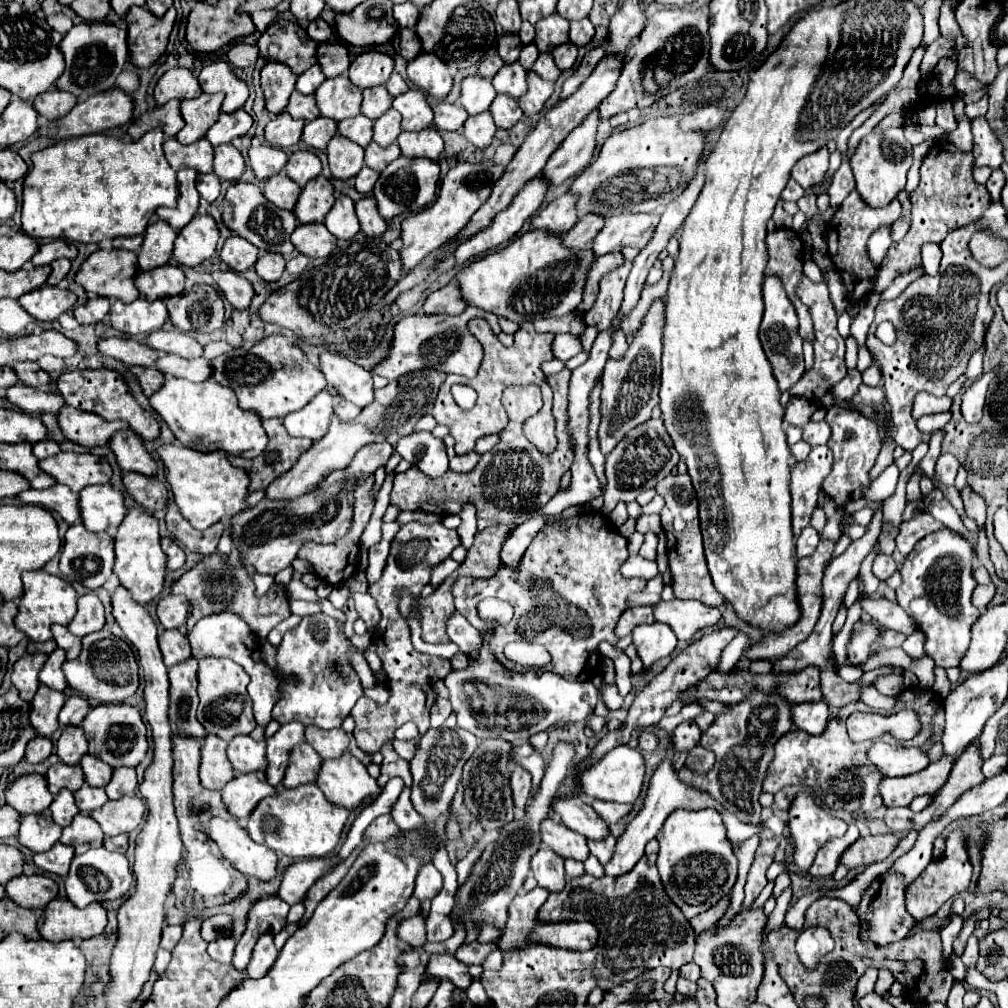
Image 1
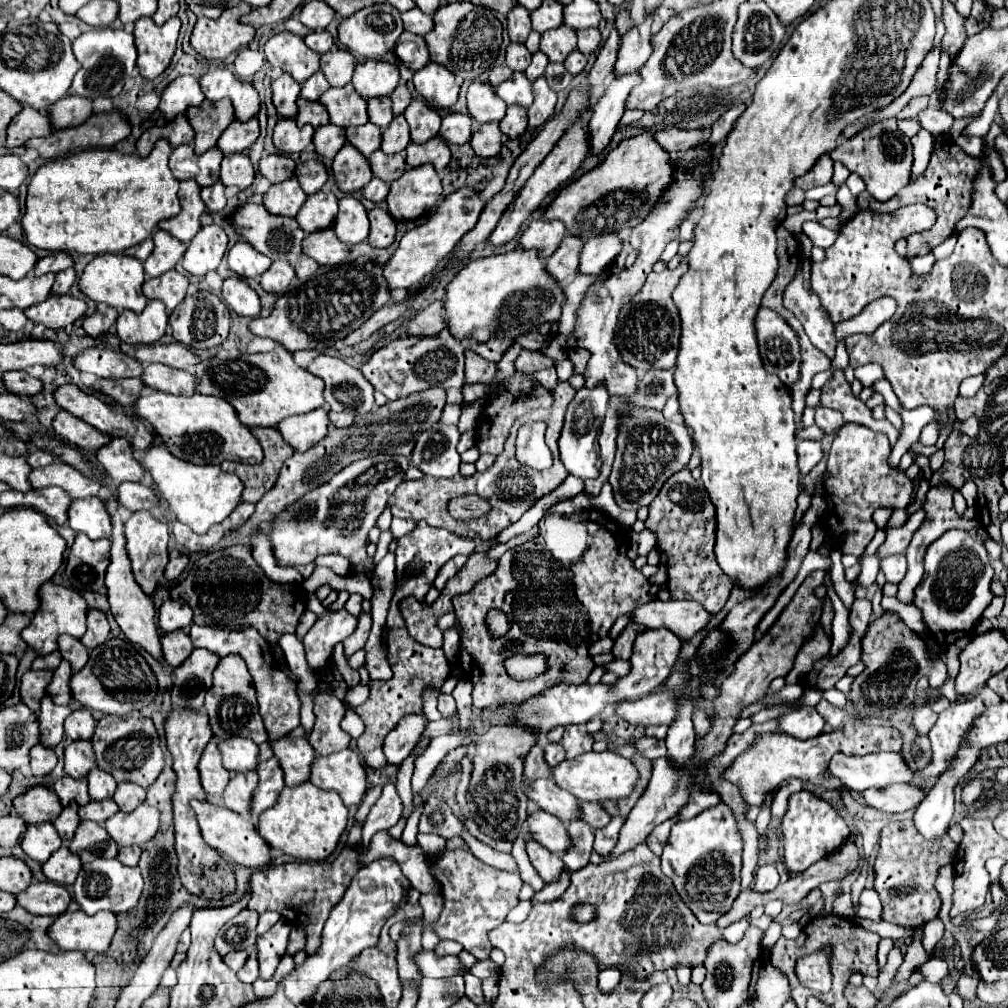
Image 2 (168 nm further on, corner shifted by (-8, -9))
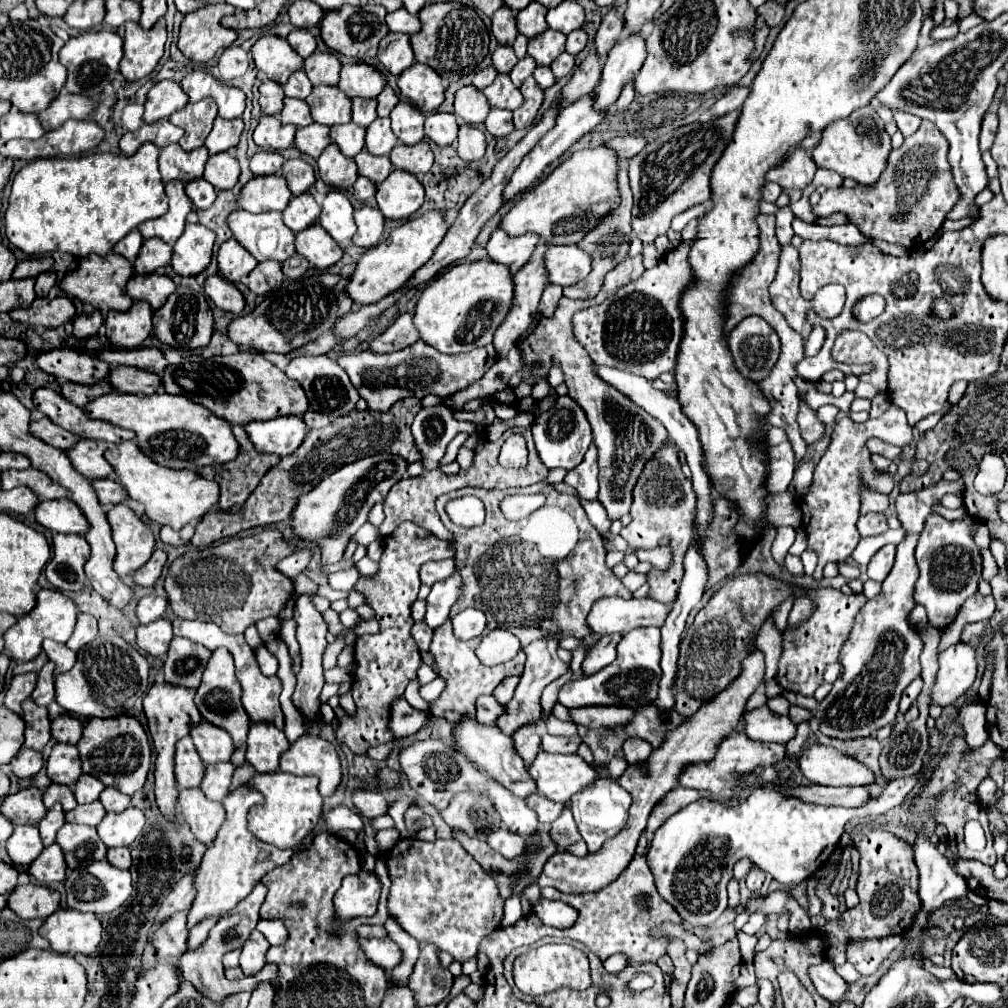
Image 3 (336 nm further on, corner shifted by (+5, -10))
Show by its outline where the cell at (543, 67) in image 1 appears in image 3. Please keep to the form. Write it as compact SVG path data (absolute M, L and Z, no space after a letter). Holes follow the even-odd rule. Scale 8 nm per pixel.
M538 66L538 68L534 70L534 80L538 82L538 86L540 86L542 90L550 88L550 86L556 82L556 78L554 78L552 70L550 70L550 68L546 68L546 66Z

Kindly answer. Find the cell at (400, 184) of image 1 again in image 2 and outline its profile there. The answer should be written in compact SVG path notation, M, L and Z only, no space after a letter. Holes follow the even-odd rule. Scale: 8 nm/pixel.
M431 165L407 169L391 183L387 209L395 221L417 219L433 209L441 197L441 177Z

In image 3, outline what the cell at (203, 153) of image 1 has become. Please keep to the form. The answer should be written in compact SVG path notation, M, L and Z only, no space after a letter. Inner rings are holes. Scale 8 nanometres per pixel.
M170 144L162 148L160 152L160 174L164 182L180 180L190 182L194 178L200 178L204 172L204 164L208 160L208 150L196 148L192 152L186 152L180 148L180 144Z

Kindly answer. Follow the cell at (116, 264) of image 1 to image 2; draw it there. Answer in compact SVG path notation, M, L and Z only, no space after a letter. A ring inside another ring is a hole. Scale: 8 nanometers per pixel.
M97 255L83 271L79 279L79 289L93 299L95 303L107 303L115 309L131 309L135 313L141 313L147 305L147 299L141 293L145 273L141 261L127 255Z

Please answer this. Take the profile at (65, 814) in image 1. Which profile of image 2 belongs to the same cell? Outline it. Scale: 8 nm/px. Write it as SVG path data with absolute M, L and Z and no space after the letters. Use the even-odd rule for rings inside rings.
M71 801L71 803L63 809L63 813L55 819L55 823L53 823L63 841L71 841L71 837L75 835L75 829L79 827L77 809L79 809L79 805L75 805L75 801Z

